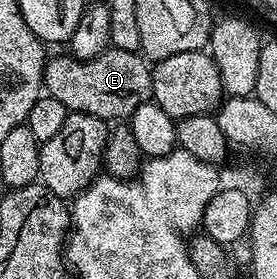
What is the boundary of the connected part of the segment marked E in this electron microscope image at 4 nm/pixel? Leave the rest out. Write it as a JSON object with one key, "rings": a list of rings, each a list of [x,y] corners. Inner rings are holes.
{"rings":[[[108,48],[103,54],[89,60],[76,59],[64,53],[44,64],[43,73],[44,90],[51,95],[67,111],[72,114],[91,115],[104,121],[121,121],[130,118],[137,106],[148,102],[152,93],[151,67],[146,58],[138,52]]]}

